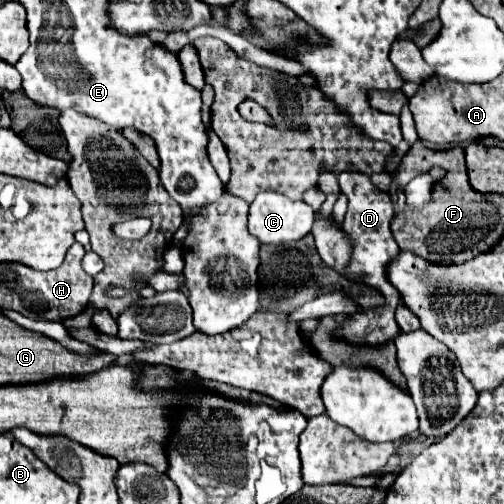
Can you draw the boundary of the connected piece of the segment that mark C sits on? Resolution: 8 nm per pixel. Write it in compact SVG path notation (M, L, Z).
M260 192L250 204L248 230L260 244L290 244L310 234L314 224L314 210L304 200L290 200L276 192Z

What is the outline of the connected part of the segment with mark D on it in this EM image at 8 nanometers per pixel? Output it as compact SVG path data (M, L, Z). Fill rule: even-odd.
M340 174L338 184L342 194L348 198L348 212L342 230L352 244L352 252L346 274L376 288L386 298L388 306L396 308L400 302L400 292L388 280L388 264L400 254L398 244L390 232L390 222L394 216L392 200L386 192L380 192L364 174Z

